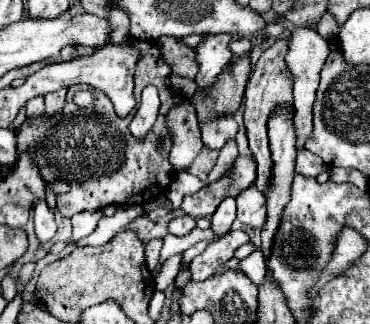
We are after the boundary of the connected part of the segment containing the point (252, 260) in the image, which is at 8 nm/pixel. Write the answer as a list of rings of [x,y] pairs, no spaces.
[[[256,248],[250,256],[246,256],[246,258],[242,260],[242,272],[244,272],[256,286],[262,282],[262,276],[264,276],[264,272],[266,272],[266,260],[264,260],[260,248]]]

